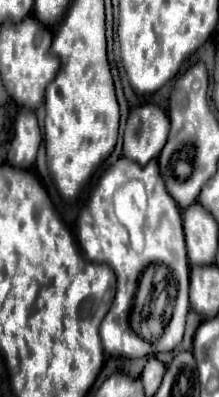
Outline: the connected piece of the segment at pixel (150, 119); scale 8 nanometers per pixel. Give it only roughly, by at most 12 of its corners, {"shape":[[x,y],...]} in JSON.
{"shape":[[156,106],[132,110],[124,156],[146,164],[168,138],[168,116]]}

